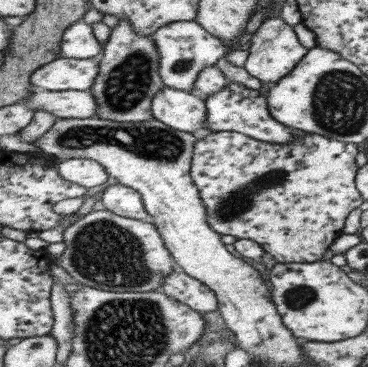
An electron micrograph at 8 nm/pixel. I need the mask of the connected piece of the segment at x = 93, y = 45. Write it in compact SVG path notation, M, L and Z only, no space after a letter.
M83 22L67 28L63 38L63 54L67 58L91 59L104 52L104 45L95 37L93 25Z

